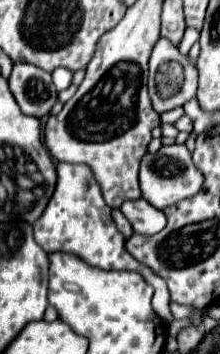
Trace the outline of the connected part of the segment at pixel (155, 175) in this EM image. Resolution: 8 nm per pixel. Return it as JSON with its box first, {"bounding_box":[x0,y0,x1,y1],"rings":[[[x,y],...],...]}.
{"bounding_box":[140,144,204,210],"rings":[[[172,144],[172,146],[162,146],[154,154],[146,154],[140,166],[140,188],[144,200],[148,200],[154,208],[164,210],[166,206],[172,206],[180,200],[192,198],[194,194],[200,192],[204,182],[202,172],[194,166],[192,154],[184,144]]]}

